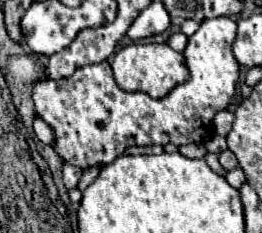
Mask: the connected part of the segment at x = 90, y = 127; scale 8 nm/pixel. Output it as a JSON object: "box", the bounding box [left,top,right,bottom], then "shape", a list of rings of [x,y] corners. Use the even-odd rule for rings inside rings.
{"box":[32,17,240,171],"shape":[[[214,17],[204,19],[198,27],[198,31],[188,37],[188,45],[184,49],[184,61],[190,69],[190,79],[178,87],[174,87],[166,97],[152,99],[150,95],[136,91],[128,93],[122,91],[112,75],[110,63],[102,61],[98,65],[86,65],[80,67],[72,77],[66,79],[44,79],[38,81],[32,89],[34,109],[40,119],[44,119],[54,129],[54,149],[56,153],[70,165],[82,167],[84,171],[90,167],[104,167],[112,163],[116,157],[124,153],[126,147],[132,145],[160,145],[166,143],[174,145],[188,145],[188,143],[200,143],[204,141],[204,131],[212,125],[212,119],[218,111],[226,109],[232,97],[236,95],[236,81],[240,65],[232,55],[232,43],[236,39],[236,21],[230,17]]]}

